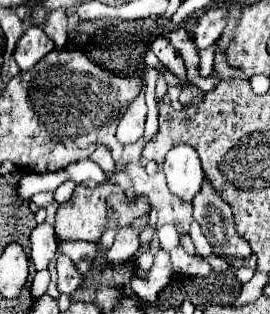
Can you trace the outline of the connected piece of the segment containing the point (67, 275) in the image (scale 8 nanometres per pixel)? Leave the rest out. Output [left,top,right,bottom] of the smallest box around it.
[57,255,81,295]

